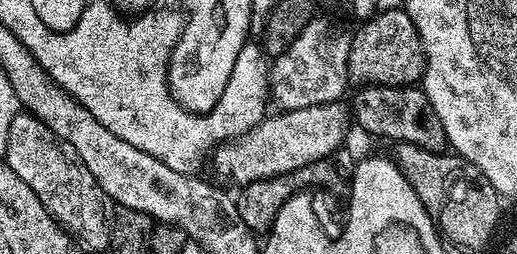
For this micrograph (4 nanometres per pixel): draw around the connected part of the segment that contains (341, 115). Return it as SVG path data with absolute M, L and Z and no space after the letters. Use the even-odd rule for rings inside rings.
M341 101L329 102L327 105L300 108L278 112L278 115L267 116L258 125L246 131L241 138L233 139L215 149L212 154L214 166L224 177L234 177L238 184L255 182L261 178L274 178L277 174L290 174L293 170L304 168L322 158L329 158L334 149L346 138L346 129L352 126L352 114L349 109L342 107Z

